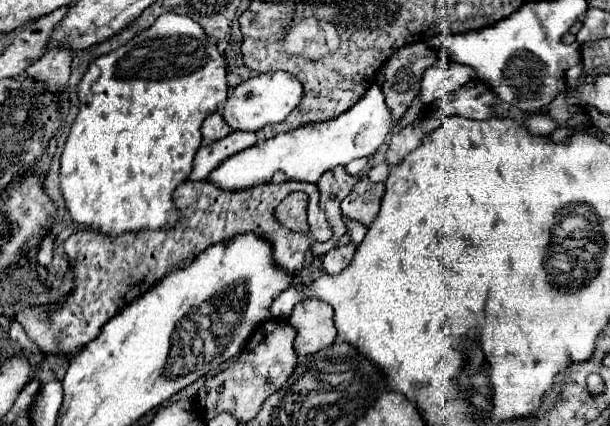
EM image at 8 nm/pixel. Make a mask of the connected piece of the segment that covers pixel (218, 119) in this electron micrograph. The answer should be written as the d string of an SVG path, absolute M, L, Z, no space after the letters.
M214 112L212 116L208 116L202 124L202 138L204 138L204 144L210 144L210 142L216 142L224 136L228 136L232 132L232 128L224 122L224 118Z

